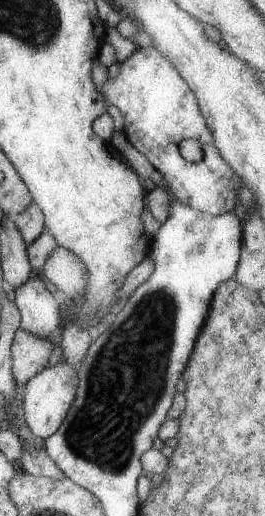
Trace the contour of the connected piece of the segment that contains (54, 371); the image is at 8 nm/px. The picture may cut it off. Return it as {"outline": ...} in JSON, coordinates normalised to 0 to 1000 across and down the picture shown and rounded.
{"outline":[[[226,700],[211,709],[181,709],[102,740],[87,752],[83,791],[109,835],[170,855],[230,828],[253,798],[283,777],[298,729],[287,711]]]}

